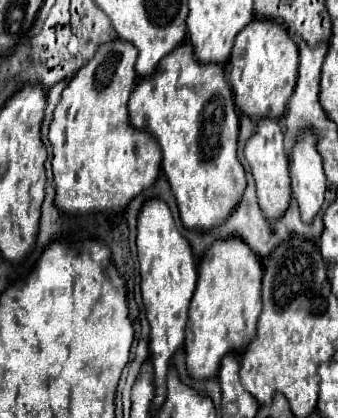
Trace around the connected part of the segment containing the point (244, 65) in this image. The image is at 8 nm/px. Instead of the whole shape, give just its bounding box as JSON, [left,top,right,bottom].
[230,20,298,118]

